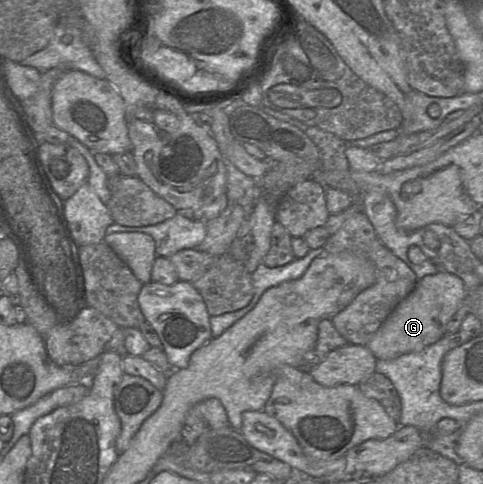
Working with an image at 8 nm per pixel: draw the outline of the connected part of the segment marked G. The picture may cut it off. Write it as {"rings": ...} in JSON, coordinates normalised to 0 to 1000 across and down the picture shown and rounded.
{"rings":[[[909,560],[876,572],[797,659],[758,717],[778,742],[812,742],[876,721],[923,688],[925,667],[965,616],[965,607],[967,595],[959,579],[936,564]]]}

